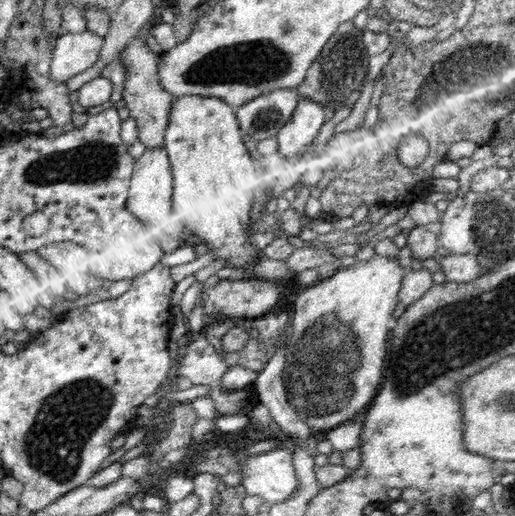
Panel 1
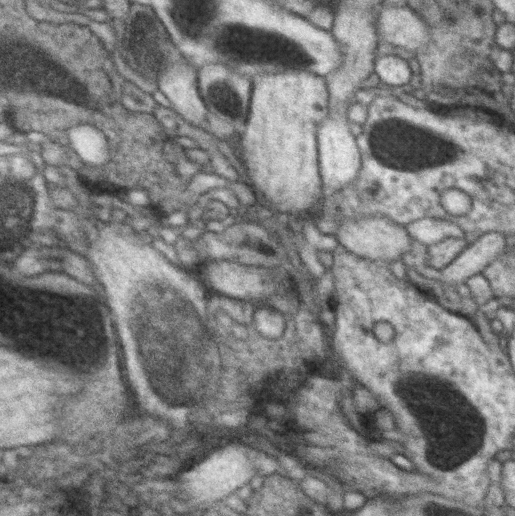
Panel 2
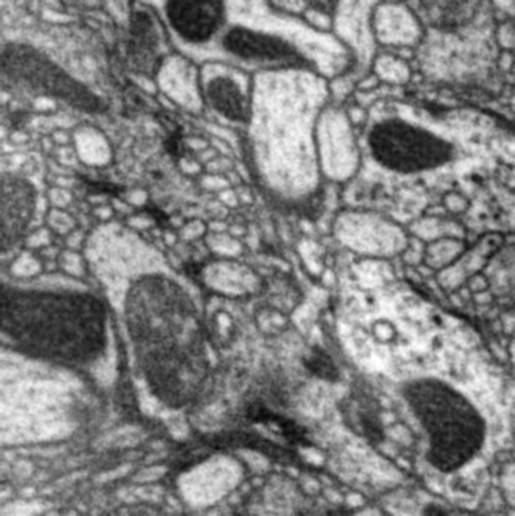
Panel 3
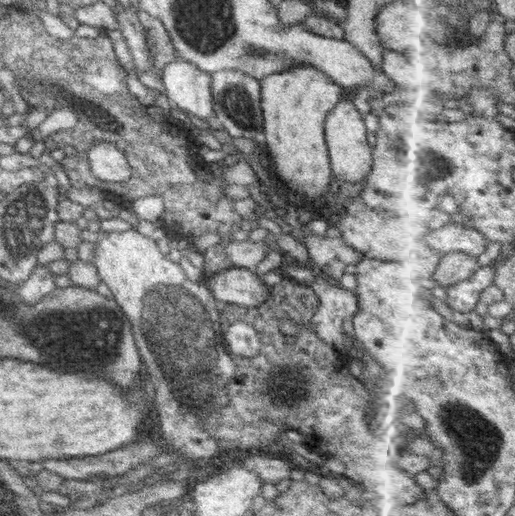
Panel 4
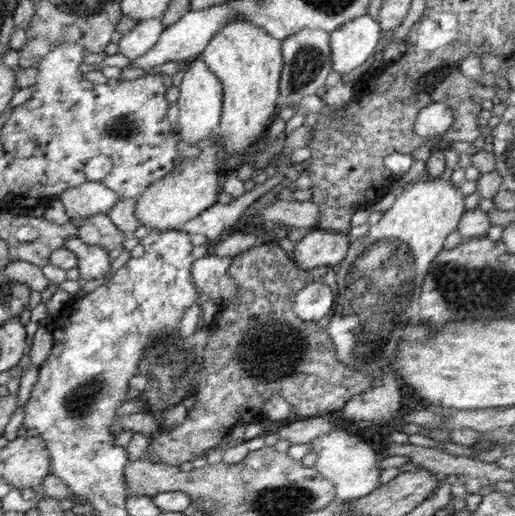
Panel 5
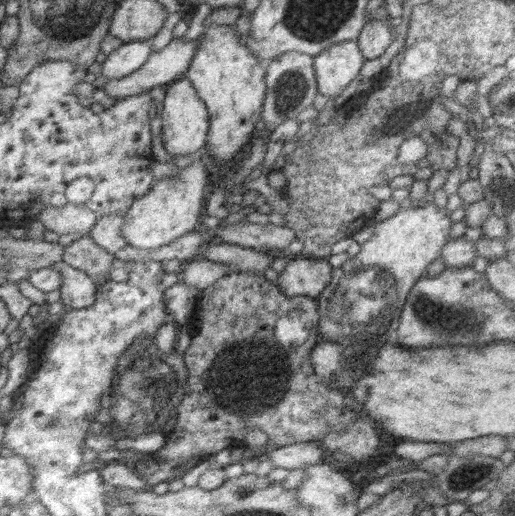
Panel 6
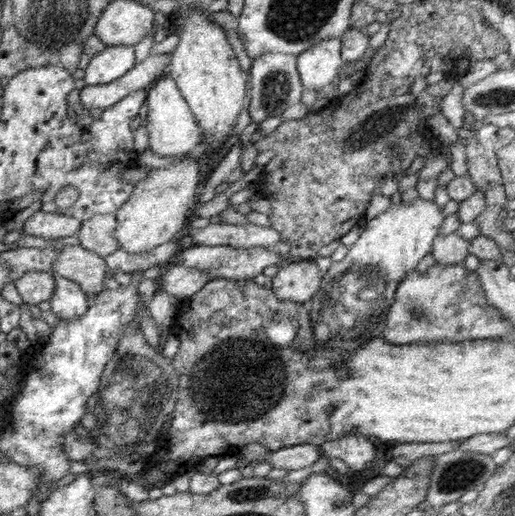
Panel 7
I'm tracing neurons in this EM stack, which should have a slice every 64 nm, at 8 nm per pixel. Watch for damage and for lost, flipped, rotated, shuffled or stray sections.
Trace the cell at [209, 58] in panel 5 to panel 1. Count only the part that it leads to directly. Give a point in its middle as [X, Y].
[213, 172]

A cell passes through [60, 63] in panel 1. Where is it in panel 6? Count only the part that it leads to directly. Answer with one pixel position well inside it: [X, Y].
[140, 18]

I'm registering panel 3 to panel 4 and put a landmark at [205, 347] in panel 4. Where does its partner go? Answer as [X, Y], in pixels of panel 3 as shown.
[186, 336]

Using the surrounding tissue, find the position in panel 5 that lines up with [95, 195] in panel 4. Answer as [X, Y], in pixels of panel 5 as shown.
[451, 149]

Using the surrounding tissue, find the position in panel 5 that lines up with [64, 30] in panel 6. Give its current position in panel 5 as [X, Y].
[79, 8]

